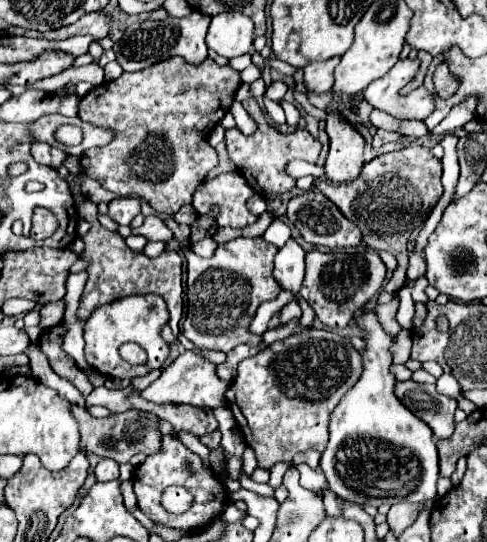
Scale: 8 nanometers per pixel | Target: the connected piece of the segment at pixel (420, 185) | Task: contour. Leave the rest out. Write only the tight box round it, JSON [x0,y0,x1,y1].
[316,146,444,292]

